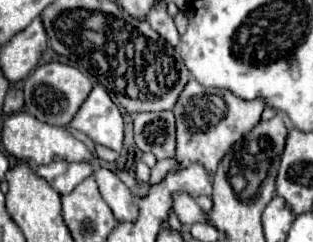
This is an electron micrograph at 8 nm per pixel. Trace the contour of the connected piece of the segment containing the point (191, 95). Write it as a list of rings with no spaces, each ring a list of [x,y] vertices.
[[[189,80],[173,108],[177,120],[177,168],[181,170],[189,168],[191,164],[201,164],[213,178],[221,158],[229,152],[229,148],[261,120],[263,108],[265,102],[261,100],[245,102],[235,94],[229,94],[229,90],[205,88],[199,82]]]

